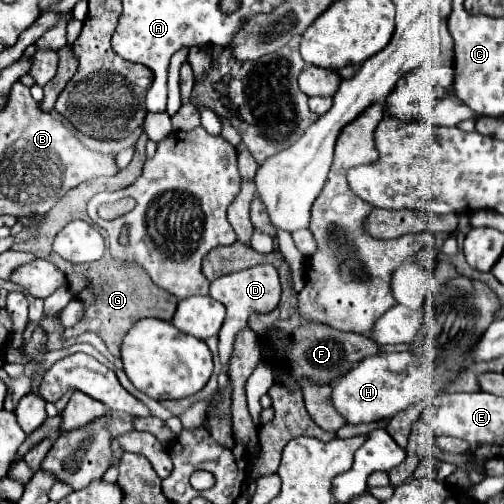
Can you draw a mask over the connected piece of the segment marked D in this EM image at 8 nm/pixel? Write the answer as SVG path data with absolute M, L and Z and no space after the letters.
M255 265L255 267L245 269L245 271L221 275L219 279L215 279L211 283L209 295L213 299L221 301L227 307L227 317L225 317L225 323L223 323L223 327L219 331L219 357L221 357L223 367L227 369L235 335L243 329L243 325L247 325L247 319L249 319L251 313L255 313L255 311L265 313L265 311L275 309L275 305L279 303L281 285L279 285L279 277L277 277L275 267L271 267L271 265Z

